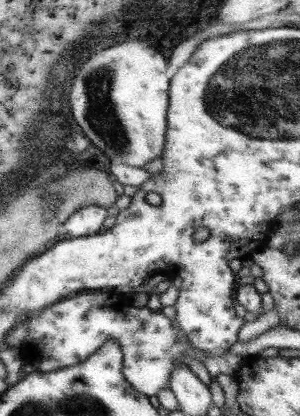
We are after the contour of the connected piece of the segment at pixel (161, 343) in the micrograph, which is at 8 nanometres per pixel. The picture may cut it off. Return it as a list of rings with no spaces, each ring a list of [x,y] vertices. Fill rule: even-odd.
[[[114,289],[74,294],[30,315],[25,321],[26,336],[20,346],[25,362],[35,370],[50,372],[78,364],[106,341],[116,341],[122,353],[124,380],[146,397],[168,389],[171,372],[184,365],[184,358],[201,361],[206,355],[204,351],[192,346],[185,348],[176,341],[176,334],[181,331],[175,319],[147,307],[134,308],[129,295],[116,293]]]

